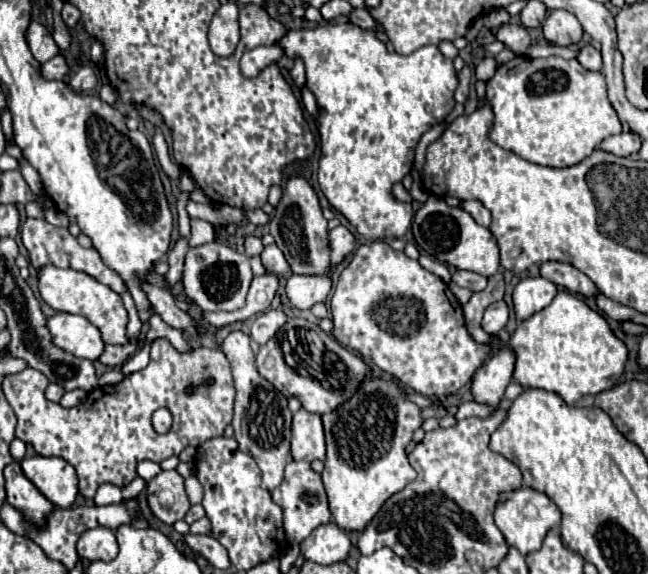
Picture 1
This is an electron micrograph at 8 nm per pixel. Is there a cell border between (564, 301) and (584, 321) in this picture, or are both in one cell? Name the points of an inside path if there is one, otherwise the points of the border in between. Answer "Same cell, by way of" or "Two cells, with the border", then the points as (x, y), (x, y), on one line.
Same cell, by way of (574, 314)

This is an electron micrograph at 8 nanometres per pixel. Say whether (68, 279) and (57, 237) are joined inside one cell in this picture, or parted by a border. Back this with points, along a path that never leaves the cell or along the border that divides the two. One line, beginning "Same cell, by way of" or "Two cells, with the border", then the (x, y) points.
Two cells, with the border (39, 271), (49, 264), (59, 268), (72, 268), (73, 270), (89, 274), (89, 276), (98, 280), (101, 284), (109, 286), (111, 290), (121, 295)

